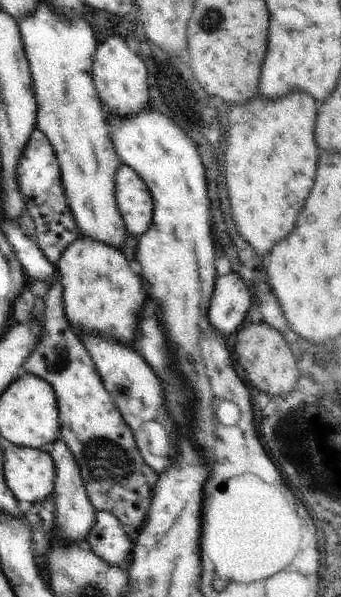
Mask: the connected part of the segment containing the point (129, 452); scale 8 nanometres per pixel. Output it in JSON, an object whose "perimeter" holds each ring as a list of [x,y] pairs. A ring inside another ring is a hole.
{"perimeter":[[[56,272],[54,278],[56,280],[54,280],[54,284],[52,284],[52,288],[48,292],[46,304],[44,304],[42,338],[40,338],[34,352],[32,352],[32,356],[26,360],[22,368],[27,373],[44,379],[54,389],[58,399],[60,415],[59,438],[64,444],[68,445],[76,458],[76,462],[78,462],[90,502],[96,507],[97,511],[106,510],[114,514],[124,526],[134,526],[134,524],[140,526],[148,516],[150,496],[152,496],[152,488],[154,488],[154,484],[158,480],[158,474],[144,462],[138,450],[134,433],[122,418],[122,413],[116,408],[112,398],[110,398],[110,393],[106,390],[102,377],[96,370],[94,360],[90,358],[90,354],[86,352],[82,341],[74,334],[70,323],[66,320],[63,286],[62,282],[60,282],[62,276]]]}

